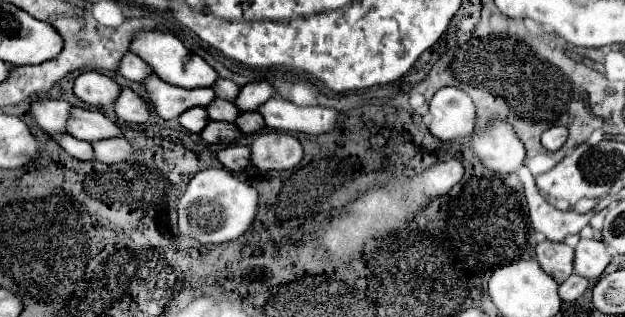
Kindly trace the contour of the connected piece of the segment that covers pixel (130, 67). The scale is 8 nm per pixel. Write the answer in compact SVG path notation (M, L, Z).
M126 53L122 57L122 63L118 67L118 73L124 79L130 79L130 81L144 81L148 75L152 75L152 69L138 55Z

